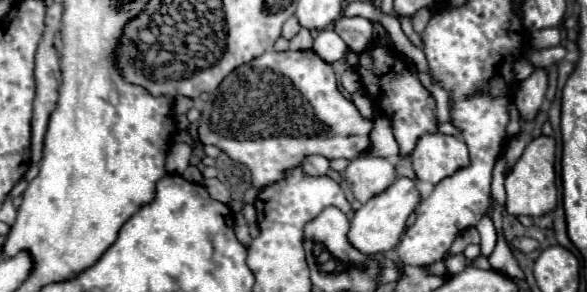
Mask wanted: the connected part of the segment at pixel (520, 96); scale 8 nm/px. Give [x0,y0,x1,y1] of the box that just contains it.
[515,67,549,119]

